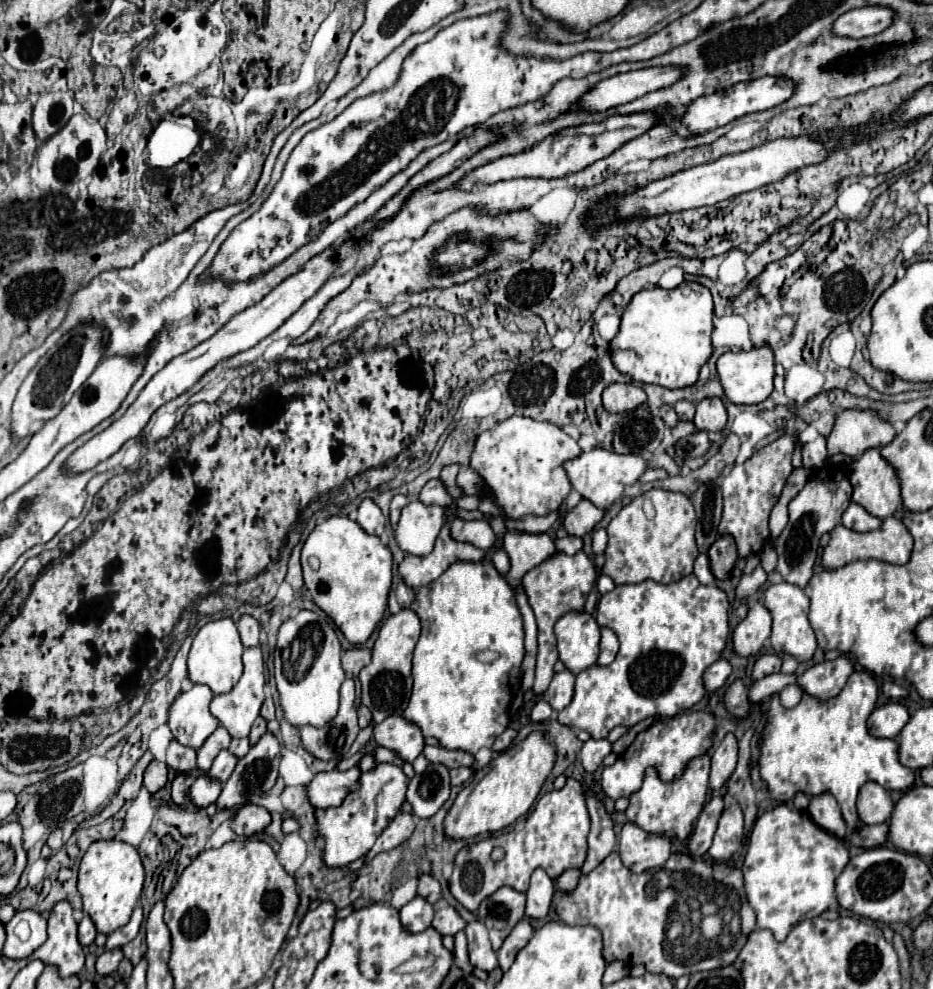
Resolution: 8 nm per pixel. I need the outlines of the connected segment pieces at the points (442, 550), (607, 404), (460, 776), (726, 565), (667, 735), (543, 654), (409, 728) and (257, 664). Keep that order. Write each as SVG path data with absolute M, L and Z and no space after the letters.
M447 523L437 537L435 549L427 557L407 555L399 565L399 573L407 587L417 589L417 587L425 587L427 583L433 583L451 563L457 563L457 561L479 563L485 557L487 557L485 551L479 551L469 543L455 541L449 535L449 523Z
M613 383L603 391L603 407L609 413L631 411L645 401L647 401L645 391L633 383Z
M457 767L457 769L451 769L449 775L451 775L451 785L463 785L471 777L471 769L469 767Z
M721 535L711 547L709 547L709 565L717 579L729 579L731 569L737 561L737 547L731 535Z
M689 711L689 713L679 713L675 717L659 719L641 733L637 733L635 741L629 745L629 749L623 755L619 755L615 765L603 769L601 787L605 795L611 797L613 801L619 797L631 797L643 785L645 769L649 767L653 767L659 779L663 779L665 783L675 781L679 775L683 775L691 759L701 757L711 751L713 737L715 737L715 715L713 713Z
M579 551L577 555L569 557L565 553L555 553L549 559L545 559L541 565L529 569L523 579L521 585L527 593L529 605L535 613L537 619L537 629L539 629L539 647L537 647L537 671L535 671L535 683L533 683L533 691L535 695L543 695L555 675L553 665L559 659L557 657L557 645L555 645L555 633L553 627L557 623L559 617L563 617L565 613L581 613L583 611L583 603L585 597L589 595L589 591L595 587L597 581L597 573L595 573L595 565L589 561L589 557Z
M393 715L383 723L373 725L373 739L379 747L385 747L397 753L403 761L413 763L417 755L423 751L423 735L415 723L403 719L401 715Z
M251 647L245 649L243 653L243 675L239 679L239 683L233 687L233 691L223 693L223 695L215 695L211 701L211 713L213 717L217 717L221 721L221 725L231 733L231 737L247 737L249 729L253 725L253 721L259 717L259 709L265 701L265 669L263 669L263 655L259 647Z

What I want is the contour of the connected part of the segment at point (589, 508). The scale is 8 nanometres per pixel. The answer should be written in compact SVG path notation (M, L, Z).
M583 499L577 507L573 507L565 519L563 519L563 525L565 525L565 531L567 535L573 535L573 537L585 537L589 535L595 525L603 519L605 511L595 507L591 501Z

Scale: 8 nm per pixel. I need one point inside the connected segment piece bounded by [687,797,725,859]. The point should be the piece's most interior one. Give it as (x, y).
(702, 835)

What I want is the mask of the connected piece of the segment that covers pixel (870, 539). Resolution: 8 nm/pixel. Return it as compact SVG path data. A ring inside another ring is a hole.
M887 517L883 519L879 529L869 531L869 533L855 533L843 525L837 525L831 531L829 545L823 549L821 563L827 569L839 569L839 567L845 567L847 563L867 561L867 559L879 559L879 561L893 563L893 565L905 565L911 559L911 551L913 551L913 537L909 529L903 525L903 521L895 517Z

